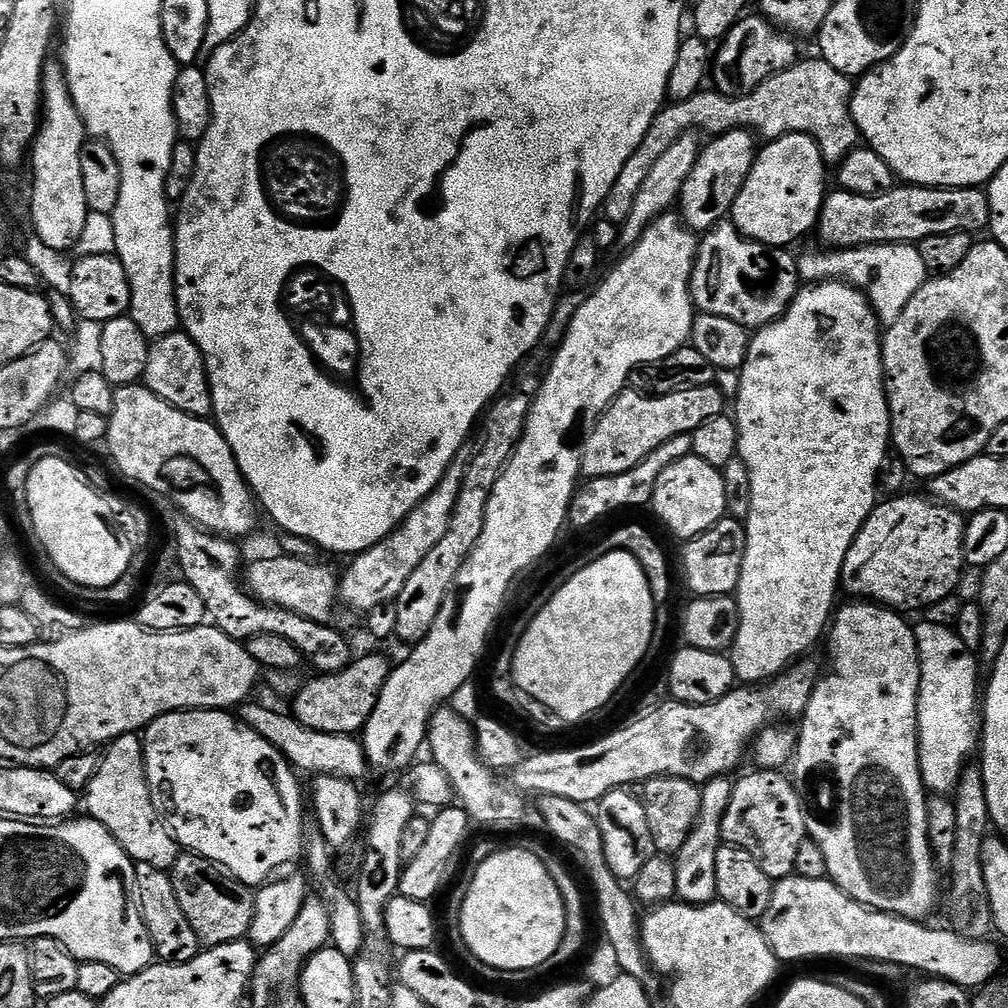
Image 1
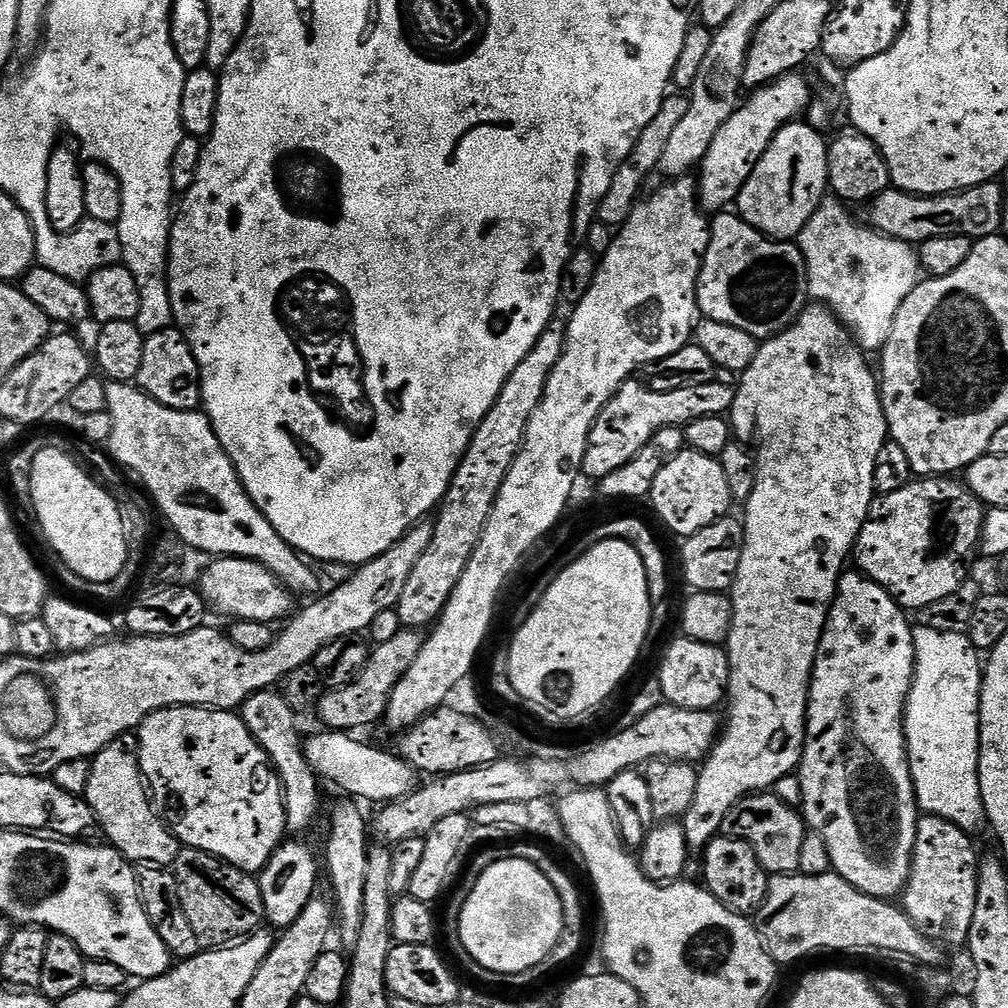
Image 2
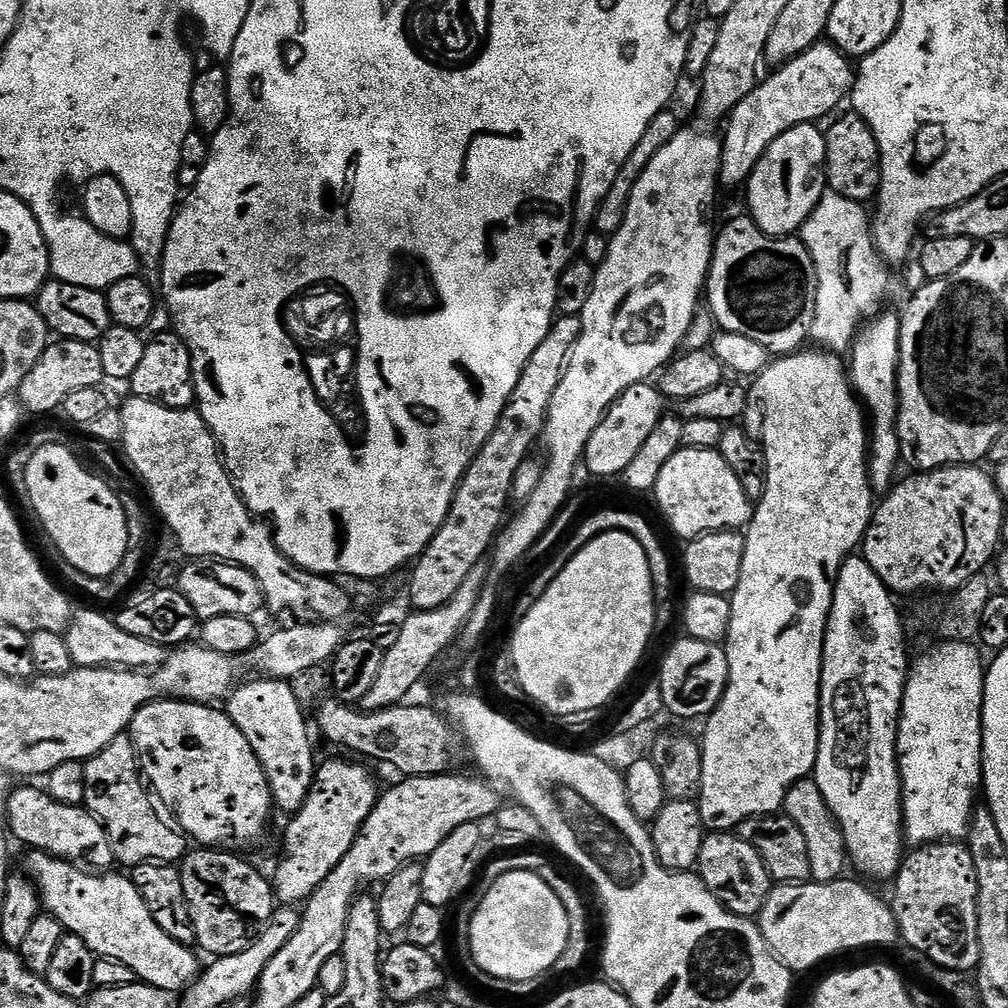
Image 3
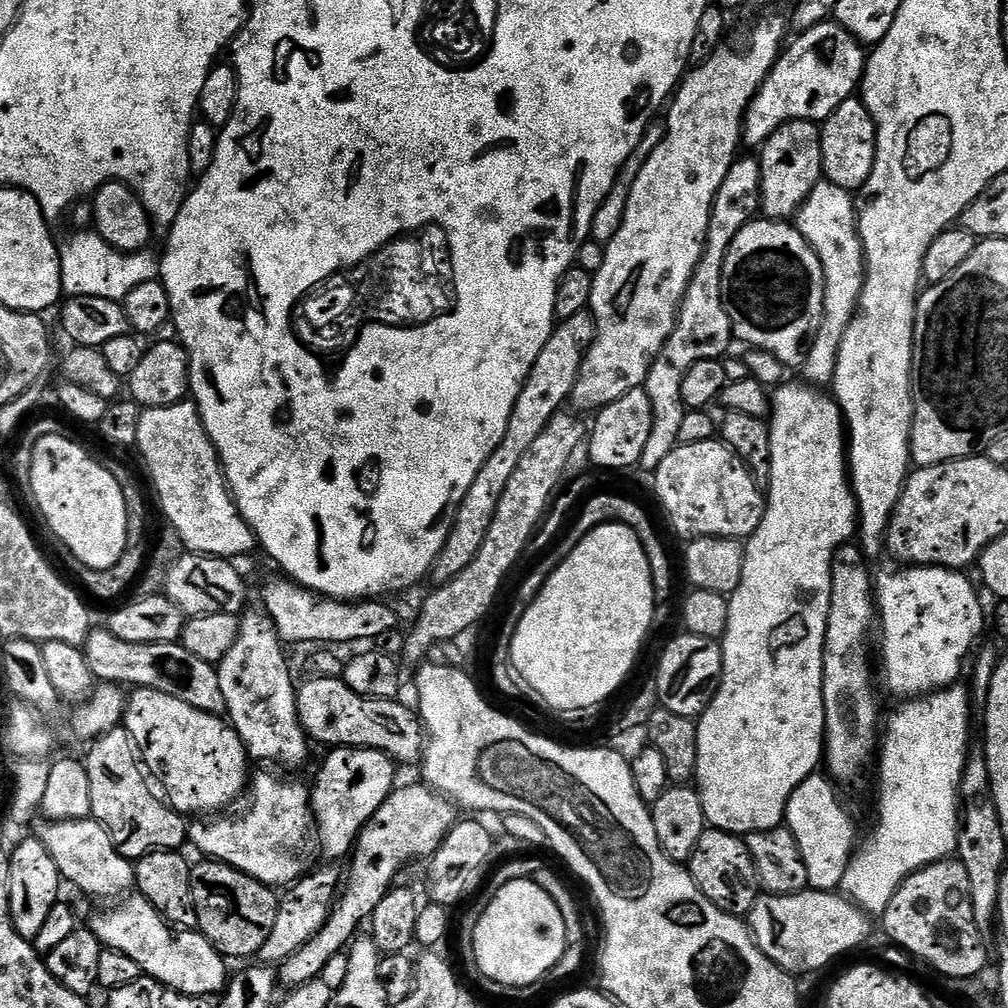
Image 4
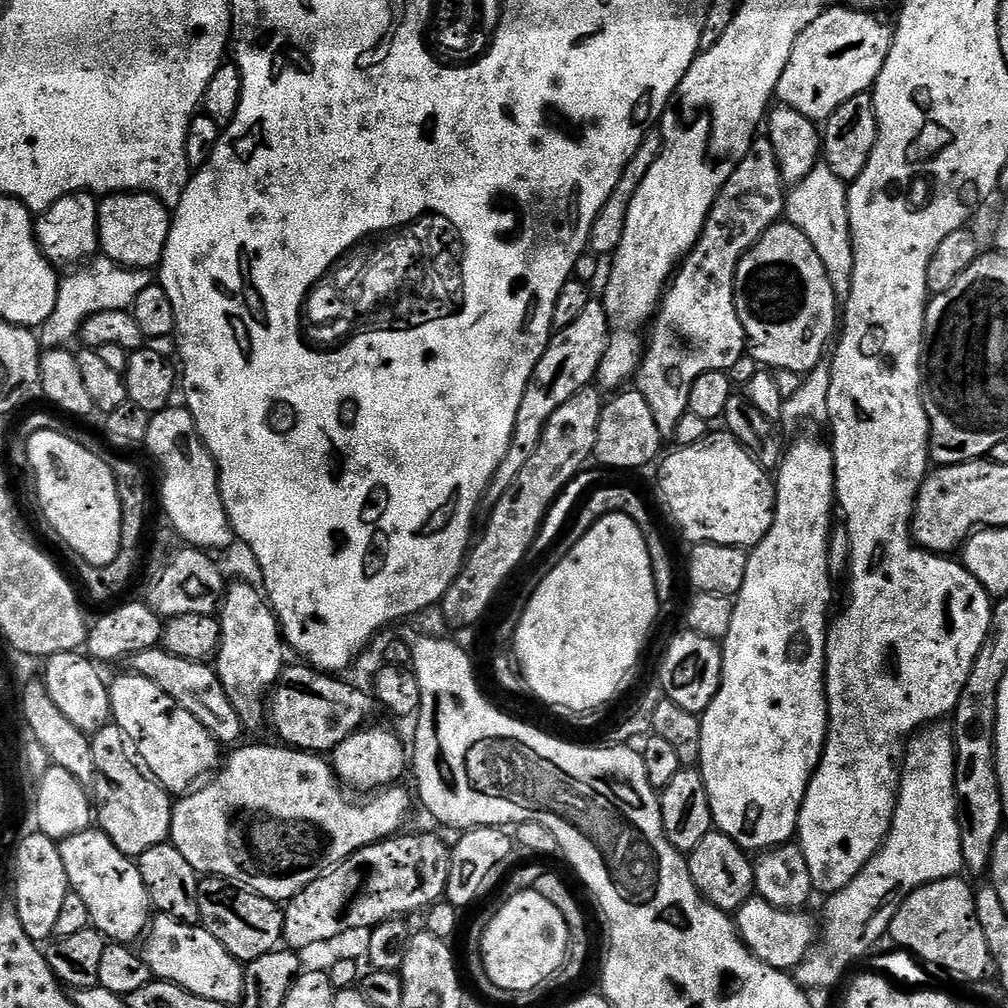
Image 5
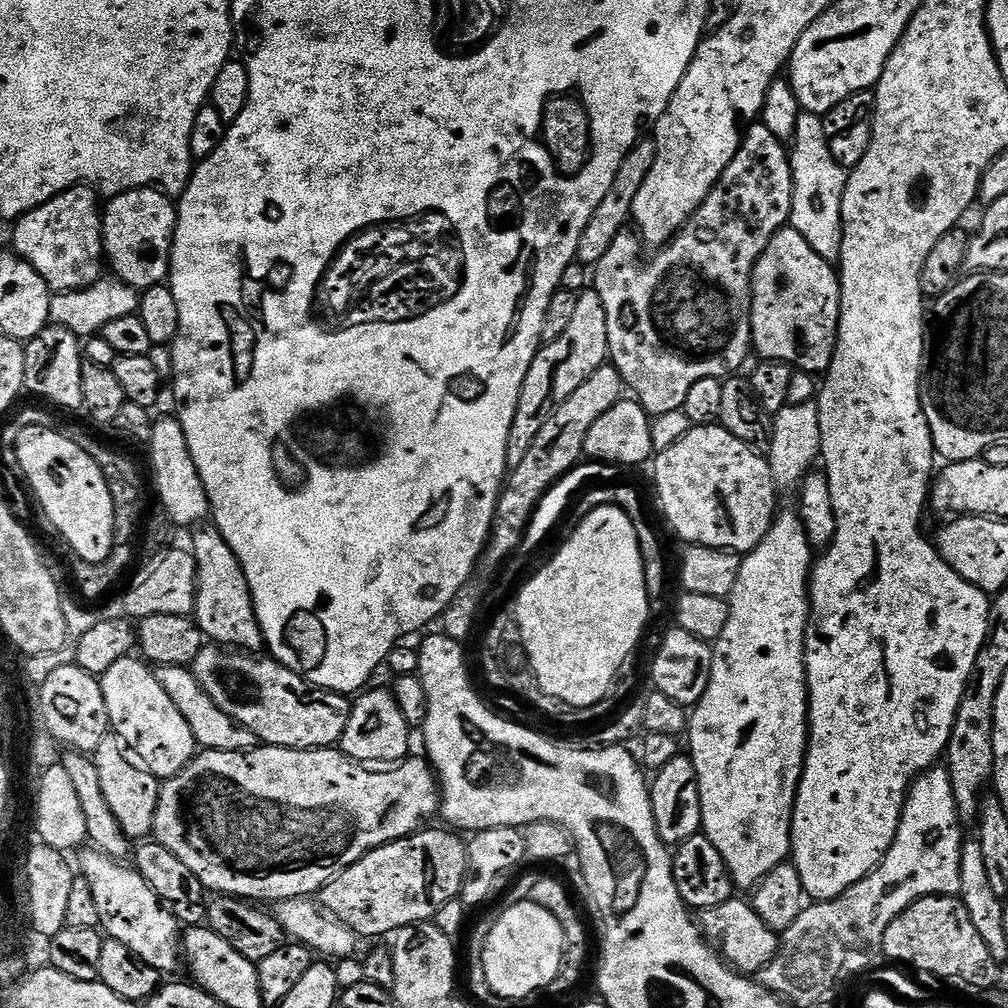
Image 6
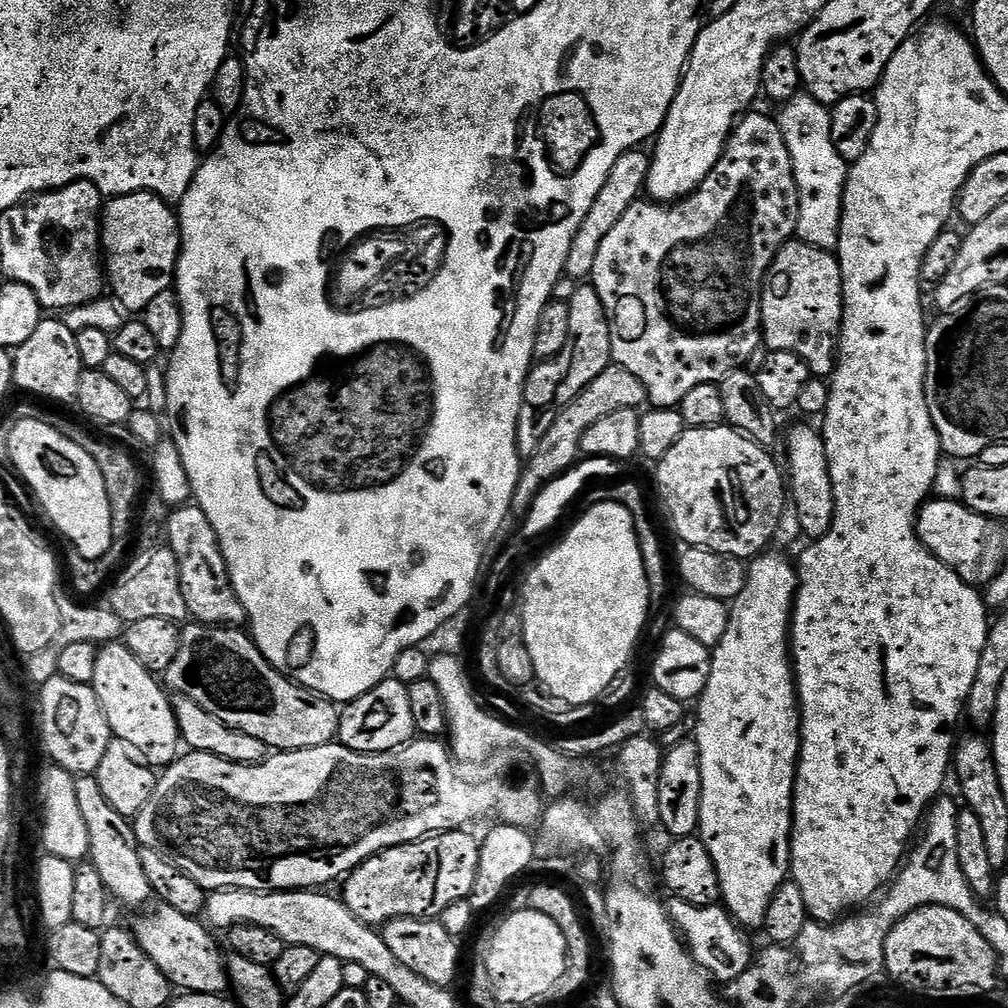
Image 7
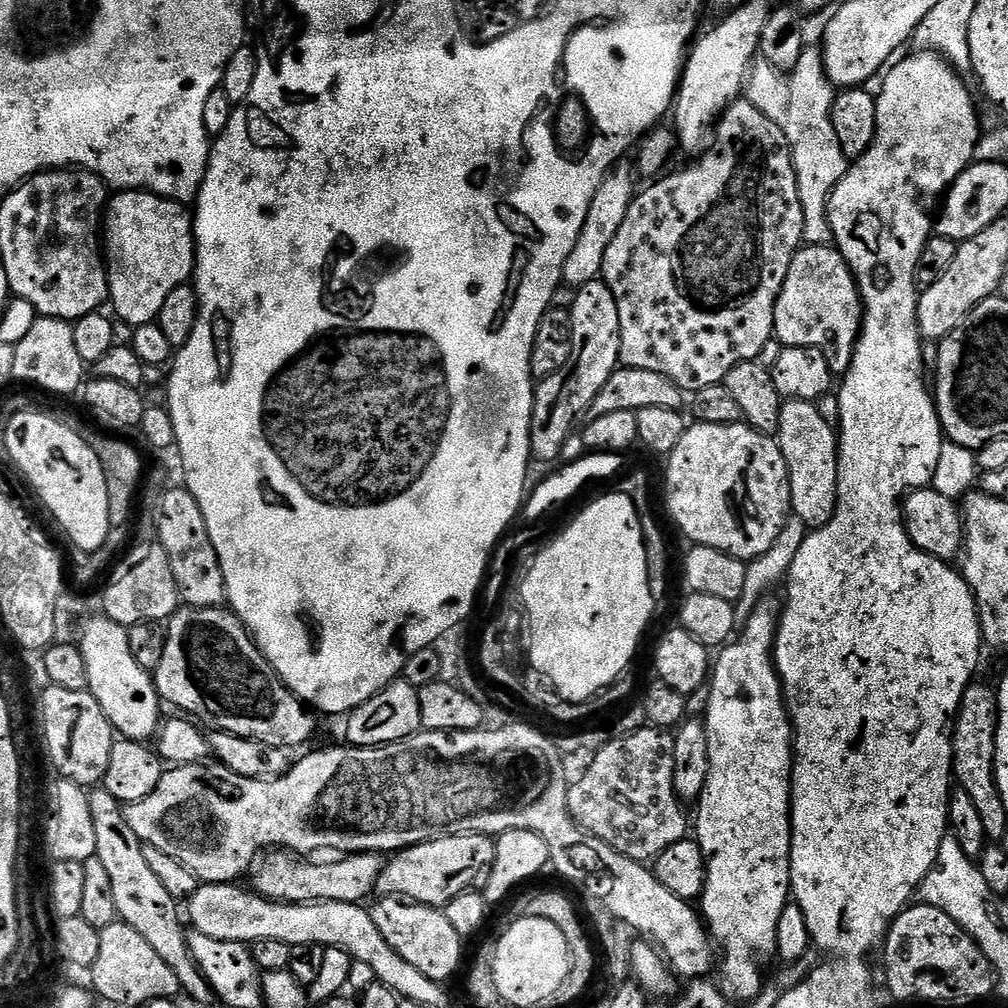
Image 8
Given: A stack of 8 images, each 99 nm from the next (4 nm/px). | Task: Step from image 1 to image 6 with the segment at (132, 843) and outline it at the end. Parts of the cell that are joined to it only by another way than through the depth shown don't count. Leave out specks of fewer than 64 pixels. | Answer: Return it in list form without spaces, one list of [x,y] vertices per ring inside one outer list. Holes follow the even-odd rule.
[[[115,734],[102,738],[102,742],[96,747],[94,759],[102,781],[102,794],[106,794],[106,803],[109,804],[114,818],[118,818],[118,826],[122,826],[129,841],[140,842],[151,837],[154,814],[158,810],[161,781],[157,780],[153,772],[133,759],[126,738]]]

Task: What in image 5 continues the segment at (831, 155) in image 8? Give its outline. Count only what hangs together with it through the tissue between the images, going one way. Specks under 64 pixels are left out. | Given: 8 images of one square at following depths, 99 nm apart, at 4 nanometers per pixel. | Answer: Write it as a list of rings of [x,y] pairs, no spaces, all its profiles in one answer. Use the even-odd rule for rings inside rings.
[[[817,166],[811,168],[802,182],[798,182],[787,193],[786,196],[786,220],[793,224],[806,238],[810,238],[810,246],[814,246],[814,251],[818,253],[818,258],[822,258],[822,266],[826,266],[826,274],[834,286],[837,297],[847,297],[852,285],[852,271],[854,270],[854,254],[852,253],[852,235],[850,234],[850,222],[848,221],[848,189],[845,181],[834,174],[834,170]]]

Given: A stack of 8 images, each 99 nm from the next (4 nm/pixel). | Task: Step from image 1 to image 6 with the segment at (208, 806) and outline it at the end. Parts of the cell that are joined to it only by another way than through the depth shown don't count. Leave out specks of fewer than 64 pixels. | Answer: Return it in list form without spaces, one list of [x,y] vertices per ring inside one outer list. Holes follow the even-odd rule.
[[[125,658],[114,662],[114,666],[99,677],[99,682],[111,731],[126,738],[135,759],[153,772],[157,780],[163,782],[177,776],[197,755],[198,745],[190,726],[186,726],[186,718],[182,718],[178,706],[170,702],[170,694],[162,690],[155,671],[143,659]]]

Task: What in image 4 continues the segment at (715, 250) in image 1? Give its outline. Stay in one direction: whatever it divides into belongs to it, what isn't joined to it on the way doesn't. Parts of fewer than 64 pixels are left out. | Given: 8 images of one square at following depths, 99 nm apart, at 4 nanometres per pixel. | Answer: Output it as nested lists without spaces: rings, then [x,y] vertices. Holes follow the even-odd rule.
[[[757,218],[751,220],[734,238],[722,266],[722,298],[732,323],[732,335],[745,340],[749,349],[761,348],[774,354],[786,366],[803,365],[806,349],[824,321],[824,271],[818,254],[791,223]]]

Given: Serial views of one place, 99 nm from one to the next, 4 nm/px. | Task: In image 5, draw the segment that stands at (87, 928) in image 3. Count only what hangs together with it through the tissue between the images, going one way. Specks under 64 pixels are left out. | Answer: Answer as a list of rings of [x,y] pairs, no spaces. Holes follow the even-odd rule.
[[[157,915],[151,921],[143,944],[144,961],[150,966],[155,979],[167,980],[170,984],[185,988],[190,994],[198,994],[198,998],[210,998],[214,1002],[222,1002],[225,1006],[239,1005],[244,985],[244,964],[235,960],[226,950],[226,946],[222,946],[222,942],[218,942],[218,938],[214,938],[214,934],[207,932],[203,926],[183,924],[169,916]]]

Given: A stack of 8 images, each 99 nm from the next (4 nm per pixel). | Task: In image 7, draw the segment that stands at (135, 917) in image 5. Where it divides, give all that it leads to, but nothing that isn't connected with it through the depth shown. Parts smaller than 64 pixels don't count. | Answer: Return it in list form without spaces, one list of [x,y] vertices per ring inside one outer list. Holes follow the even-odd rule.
[[[160,904],[158,910],[160,912],[152,912],[137,922],[134,935],[142,950],[146,950],[146,954],[150,954],[150,958],[154,958],[158,968],[166,974],[173,989],[211,996],[227,993],[230,981],[226,960],[223,955],[220,957],[220,948],[211,936],[213,933],[203,923],[200,925],[201,921],[195,916],[178,914],[178,910],[165,904]]]

